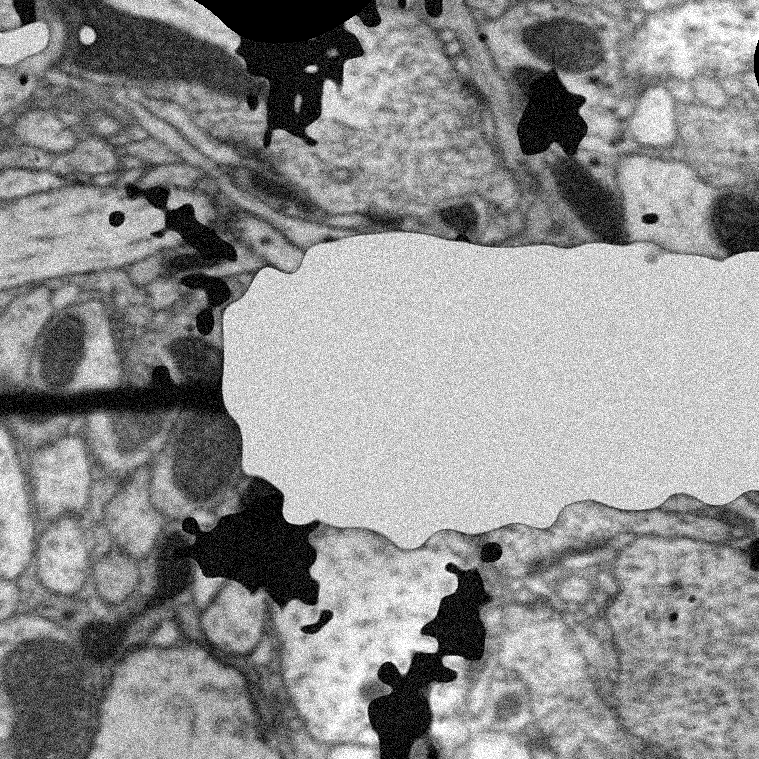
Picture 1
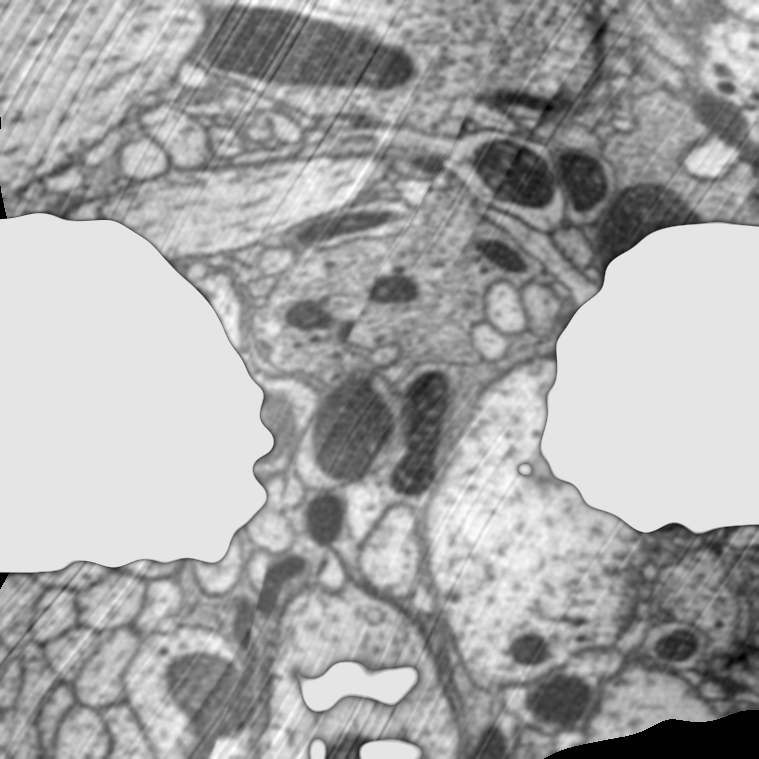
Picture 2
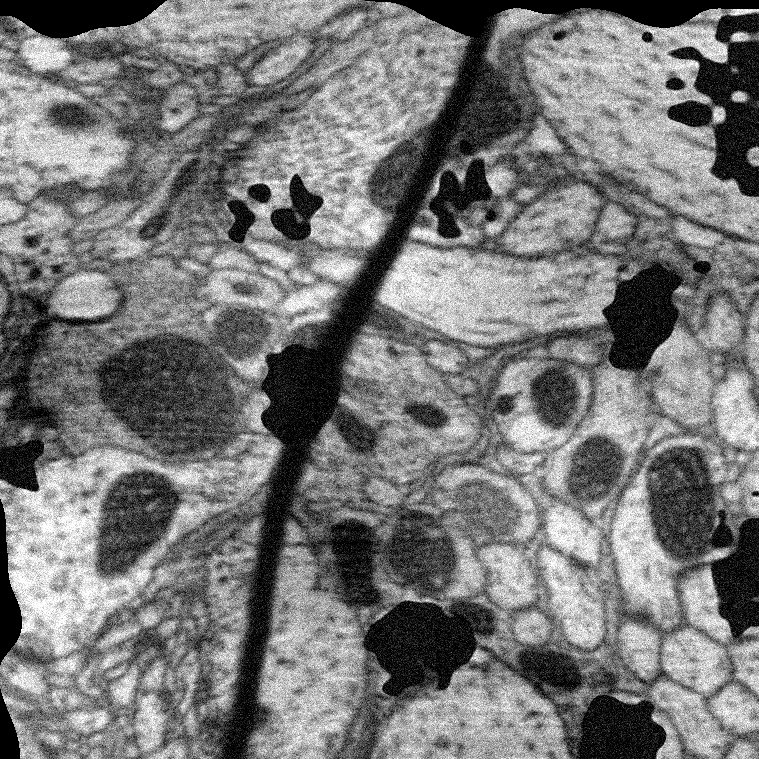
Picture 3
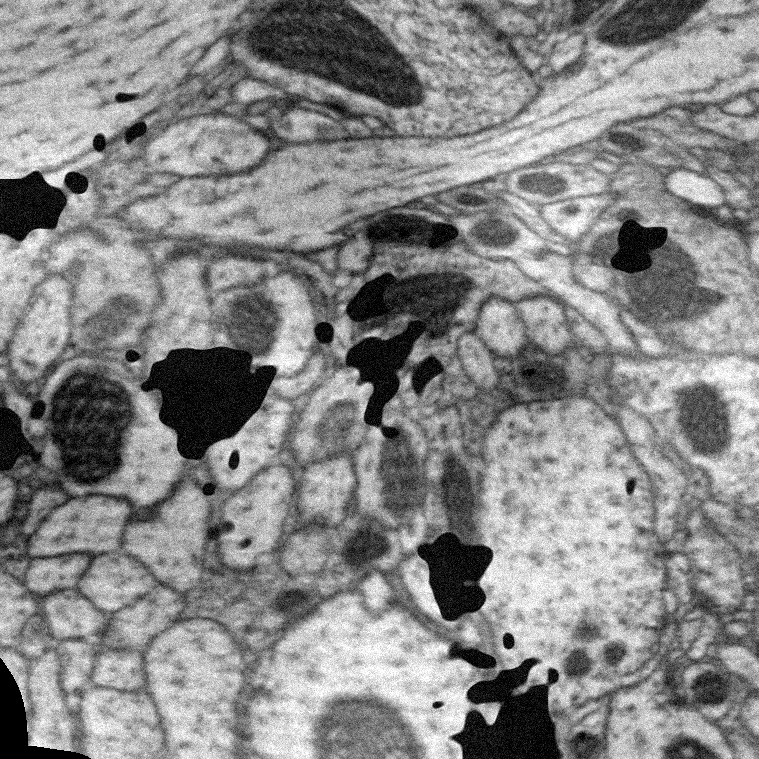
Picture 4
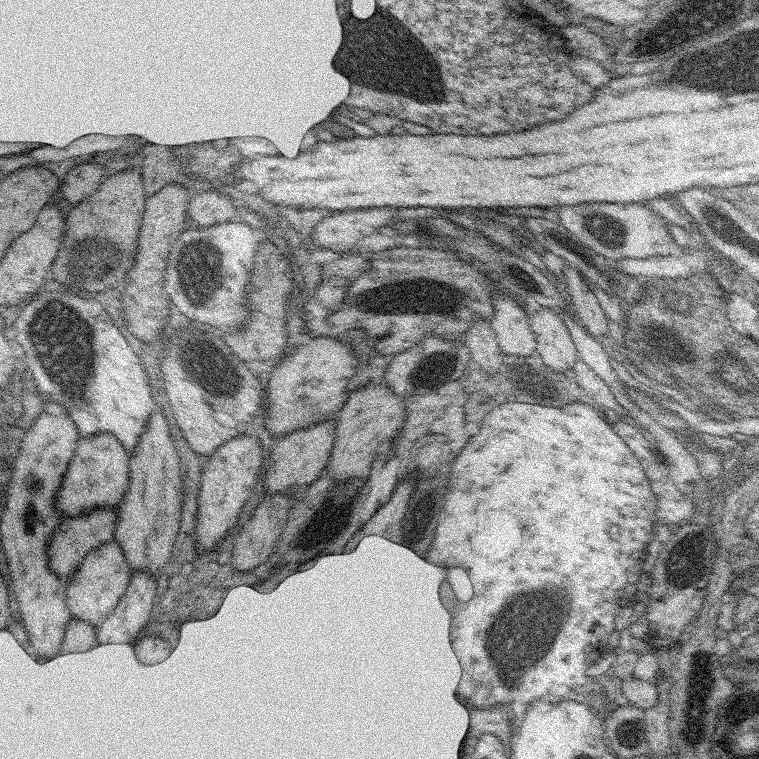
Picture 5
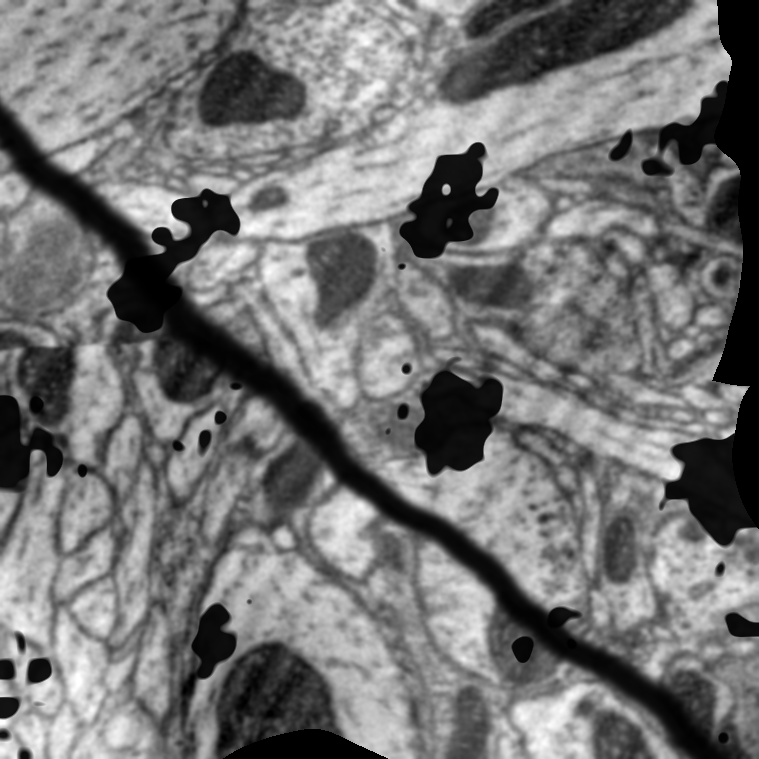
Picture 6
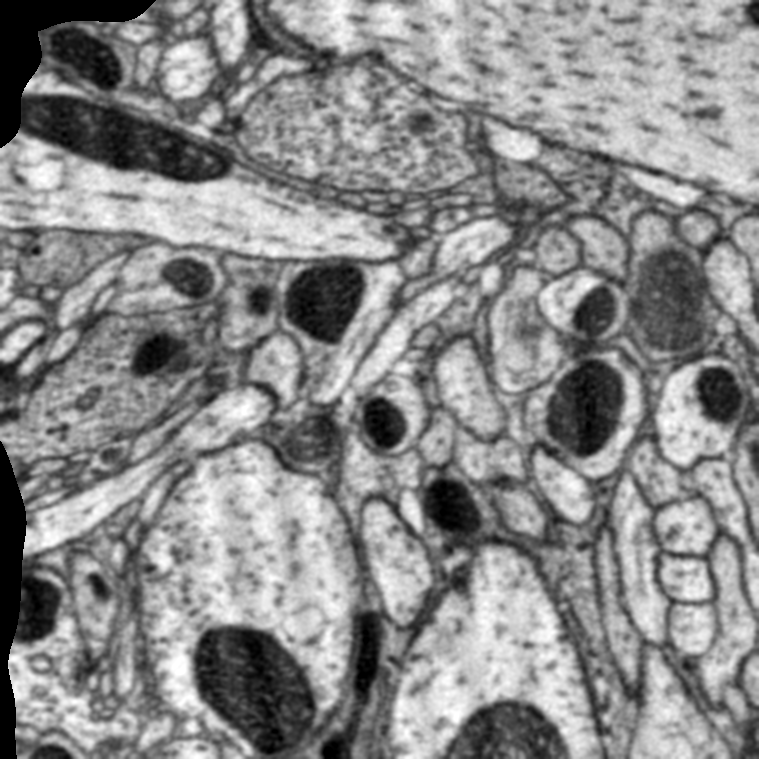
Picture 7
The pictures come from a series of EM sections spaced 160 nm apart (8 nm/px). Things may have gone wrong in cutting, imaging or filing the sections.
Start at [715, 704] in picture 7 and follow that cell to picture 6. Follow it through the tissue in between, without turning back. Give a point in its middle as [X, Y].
[82, 666]

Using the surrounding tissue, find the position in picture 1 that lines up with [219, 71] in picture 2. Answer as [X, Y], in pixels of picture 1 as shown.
[123, 94]

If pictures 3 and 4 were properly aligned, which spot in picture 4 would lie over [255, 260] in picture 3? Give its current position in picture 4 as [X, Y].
[514, 154]

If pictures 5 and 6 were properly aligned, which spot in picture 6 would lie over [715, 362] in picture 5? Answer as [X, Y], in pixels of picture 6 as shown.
[561, 322]

